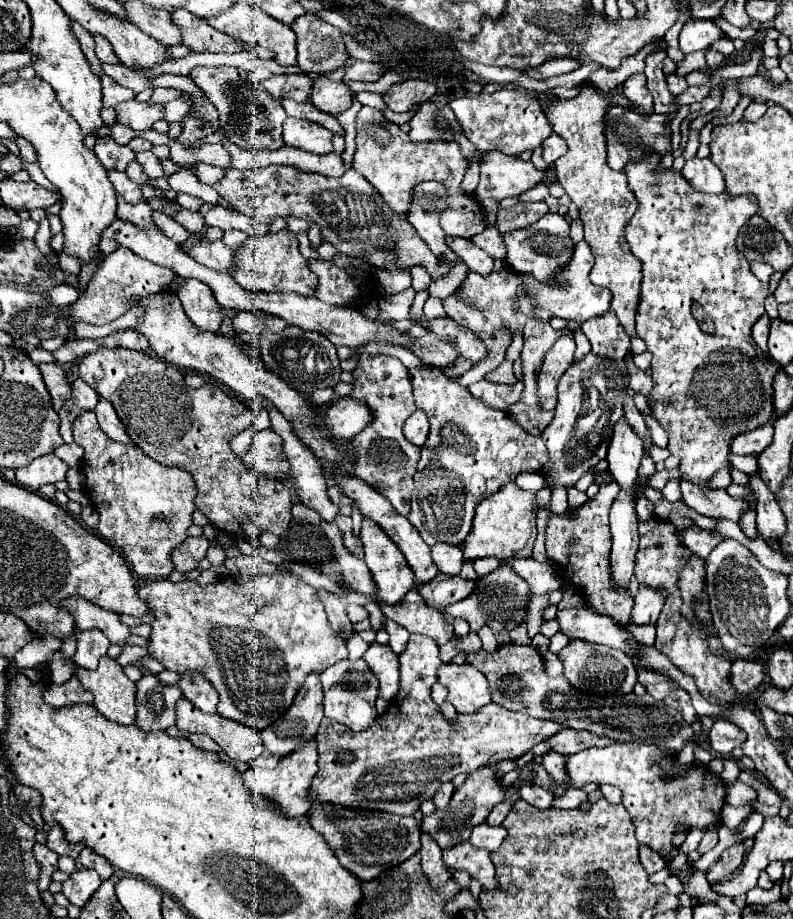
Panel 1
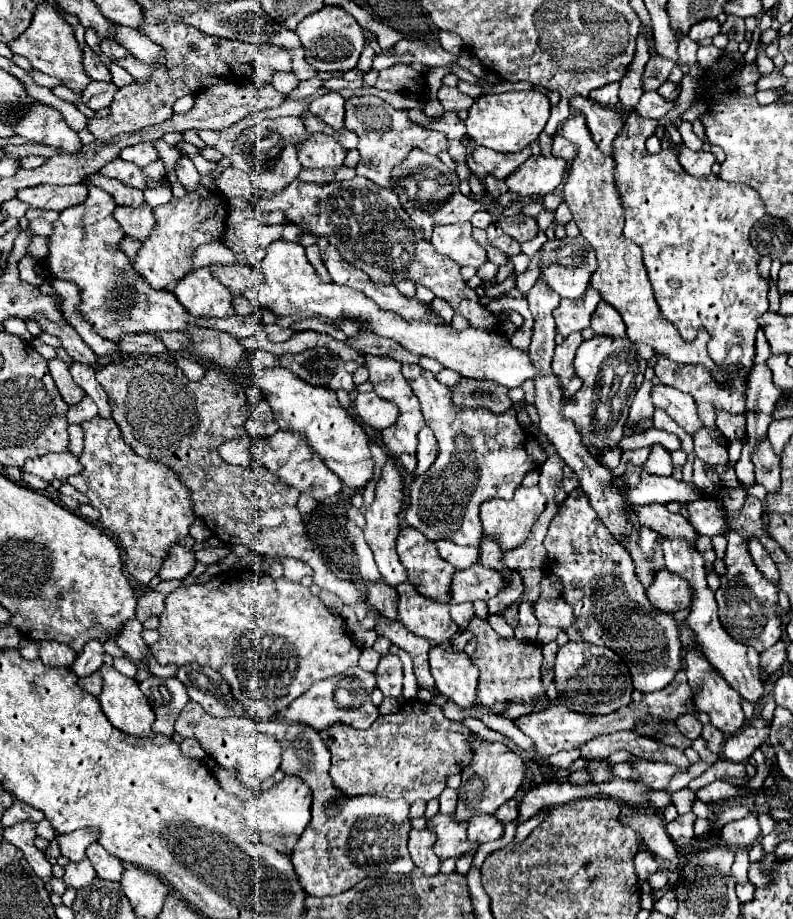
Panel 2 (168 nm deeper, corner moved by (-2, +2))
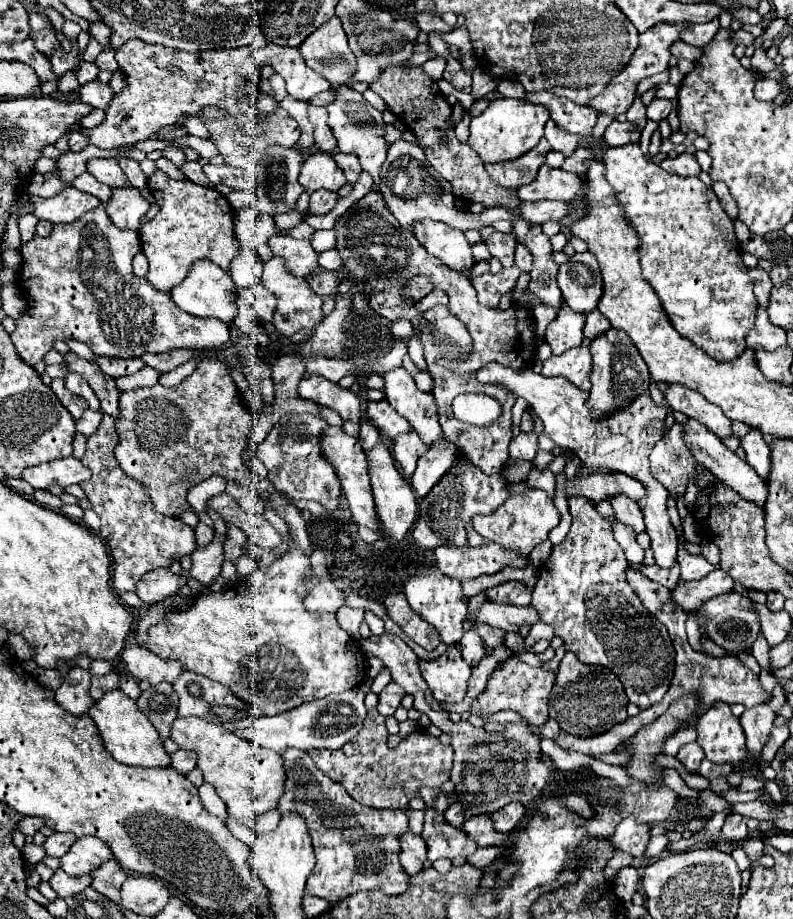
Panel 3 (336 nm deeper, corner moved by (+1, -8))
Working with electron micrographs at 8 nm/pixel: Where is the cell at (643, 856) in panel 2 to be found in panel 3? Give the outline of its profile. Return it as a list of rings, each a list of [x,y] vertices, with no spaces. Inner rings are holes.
[[[625,866],[619,870],[619,876],[615,880],[615,890],[623,902],[631,902],[633,894],[639,890],[639,886],[641,886],[641,870],[639,868]]]

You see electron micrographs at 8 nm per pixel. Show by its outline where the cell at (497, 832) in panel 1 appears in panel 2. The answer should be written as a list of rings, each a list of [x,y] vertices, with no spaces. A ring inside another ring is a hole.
[[[474,816],[468,822],[468,840],[472,844],[484,844],[494,842],[502,836],[504,826],[496,820],[496,816]]]

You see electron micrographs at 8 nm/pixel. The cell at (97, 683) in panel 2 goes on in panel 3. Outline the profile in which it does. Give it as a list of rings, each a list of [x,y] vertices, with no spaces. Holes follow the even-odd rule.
[[[109,672],[107,676],[93,676],[93,678],[91,678],[89,694],[91,694],[91,698],[97,702],[105,692],[115,690],[115,688],[119,688],[119,686],[117,686],[117,672]]]

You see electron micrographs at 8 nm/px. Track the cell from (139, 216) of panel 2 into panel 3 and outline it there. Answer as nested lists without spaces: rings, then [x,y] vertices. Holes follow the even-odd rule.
[[[115,188],[113,190],[113,198],[109,200],[109,204],[105,206],[109,218],[113,220],[115,226],[119,226],[121,230],[133,230],[139,232],[141,228],[141,220],[149,210],[149,202],[143,198],[143,194],[137,188]]]

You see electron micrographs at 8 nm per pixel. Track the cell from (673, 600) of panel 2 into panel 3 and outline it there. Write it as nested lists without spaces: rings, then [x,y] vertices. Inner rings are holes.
[[[713,570],[701,580],[681,581],[671,590],[671,602],[683,612],[699,610],[707,600],[733,590],[733,580],[723,570]]]

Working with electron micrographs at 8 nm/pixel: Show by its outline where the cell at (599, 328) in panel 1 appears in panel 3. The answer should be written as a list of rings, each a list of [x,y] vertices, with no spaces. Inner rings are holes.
[[[593,310],[593,312],[587,314],[587,322],[585,322],[585,330],[583,330],[583,334],[585,334],[585,338],[595,340],[597,336],[605,334],[609,328],[611,328],[609,320],[607,320],[599,310]]]

